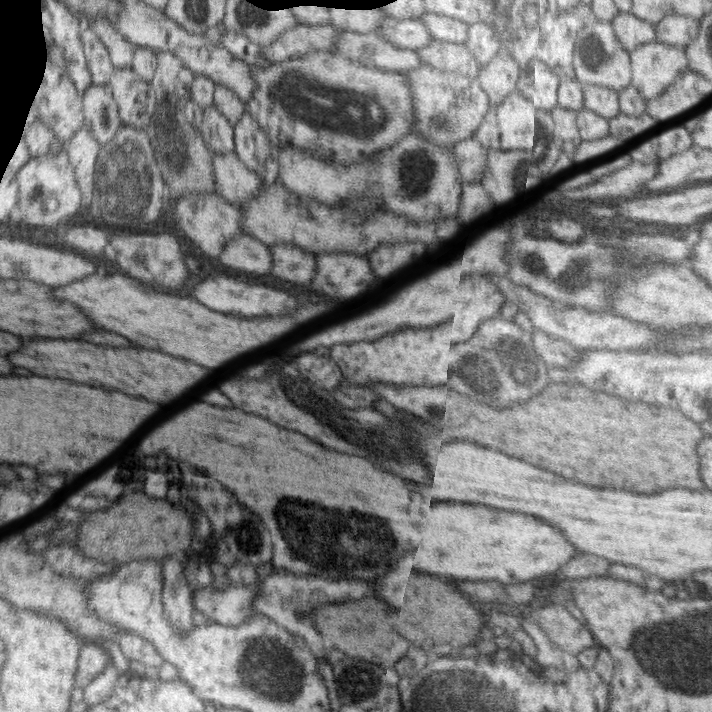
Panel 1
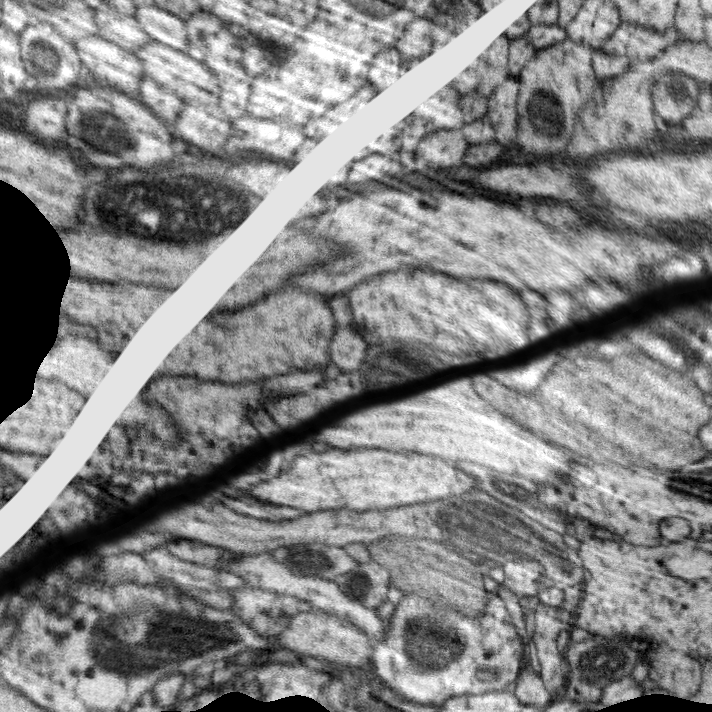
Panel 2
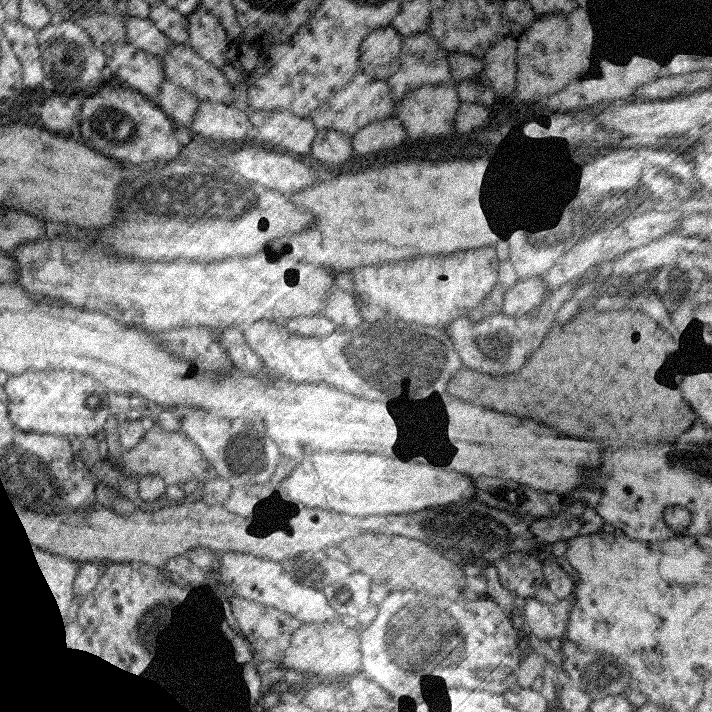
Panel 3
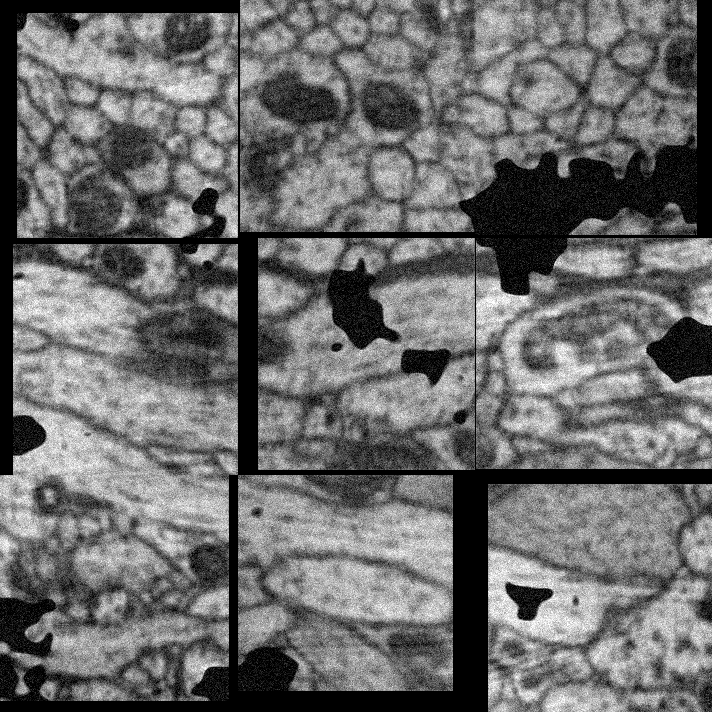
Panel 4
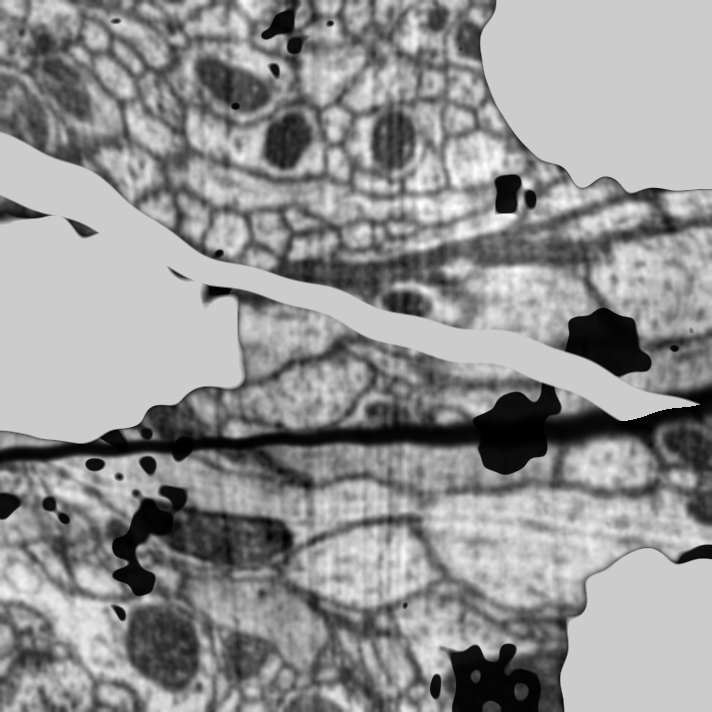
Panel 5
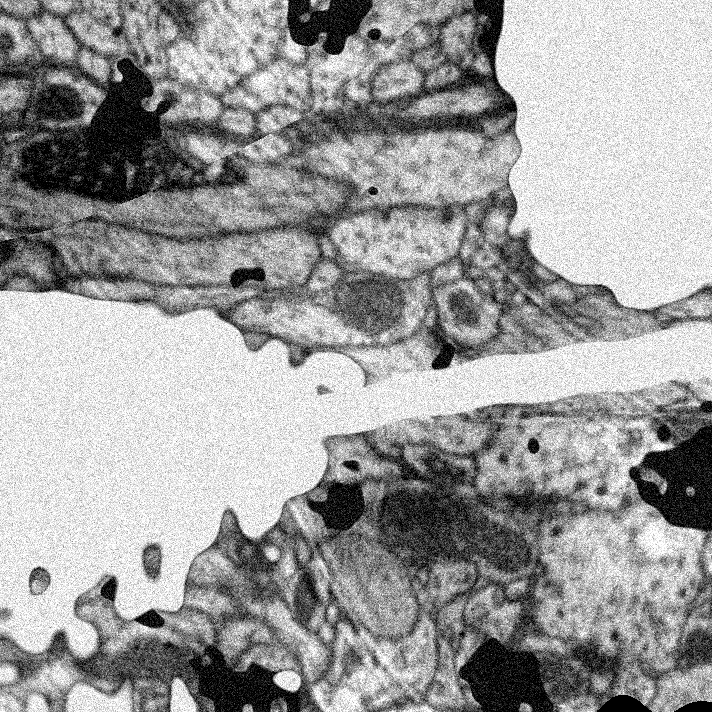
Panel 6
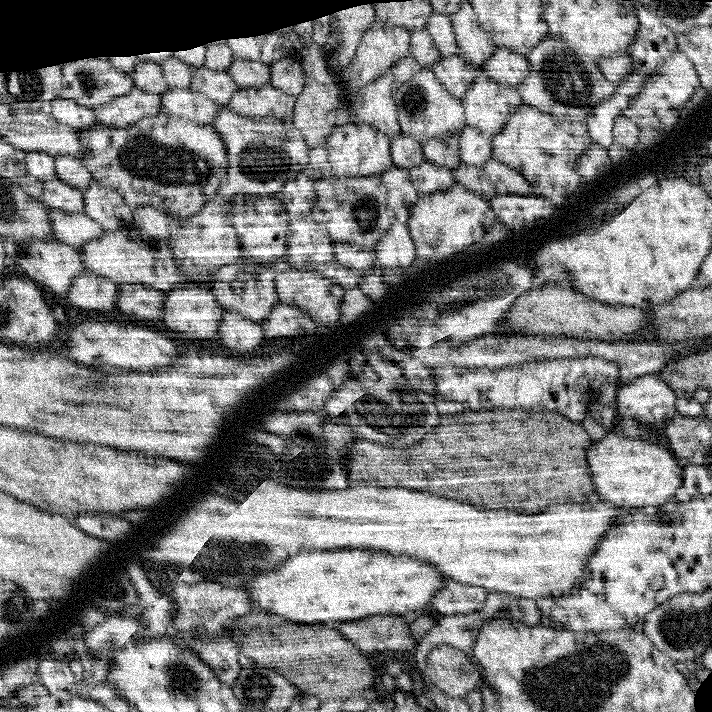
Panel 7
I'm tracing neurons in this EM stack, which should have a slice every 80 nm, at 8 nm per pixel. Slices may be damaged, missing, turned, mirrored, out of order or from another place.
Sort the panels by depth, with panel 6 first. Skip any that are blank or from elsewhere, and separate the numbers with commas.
6, 2, 3, 4, 7, 1, 5

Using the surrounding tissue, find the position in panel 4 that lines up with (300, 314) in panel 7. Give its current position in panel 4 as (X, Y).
(436, 243)

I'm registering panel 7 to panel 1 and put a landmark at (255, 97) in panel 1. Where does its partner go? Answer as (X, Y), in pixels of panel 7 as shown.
(107, 164)

